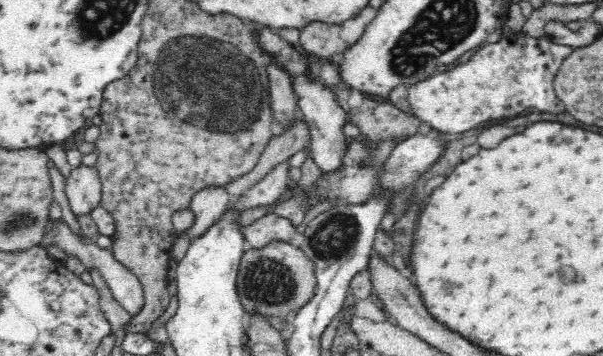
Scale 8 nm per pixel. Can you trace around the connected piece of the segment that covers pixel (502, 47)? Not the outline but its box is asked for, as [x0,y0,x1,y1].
[408,33,574,135]

